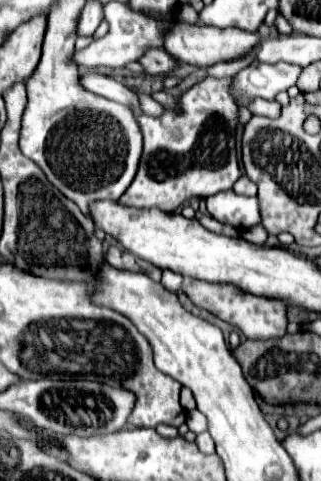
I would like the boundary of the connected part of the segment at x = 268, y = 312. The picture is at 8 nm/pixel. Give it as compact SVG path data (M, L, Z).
M185 281L183 291L191 297L191 301L195 305L199 305L199 307L211 311L213 315L217 315L219 319L231 323L247 339L269 339L269 337L285 335L285 329L287 329L287 315L285 315L287 303L283 303L283 301L255 297L255 295L239 291L233 285L217 285L217 283L205 283L205 281L189 281L189 283Z

